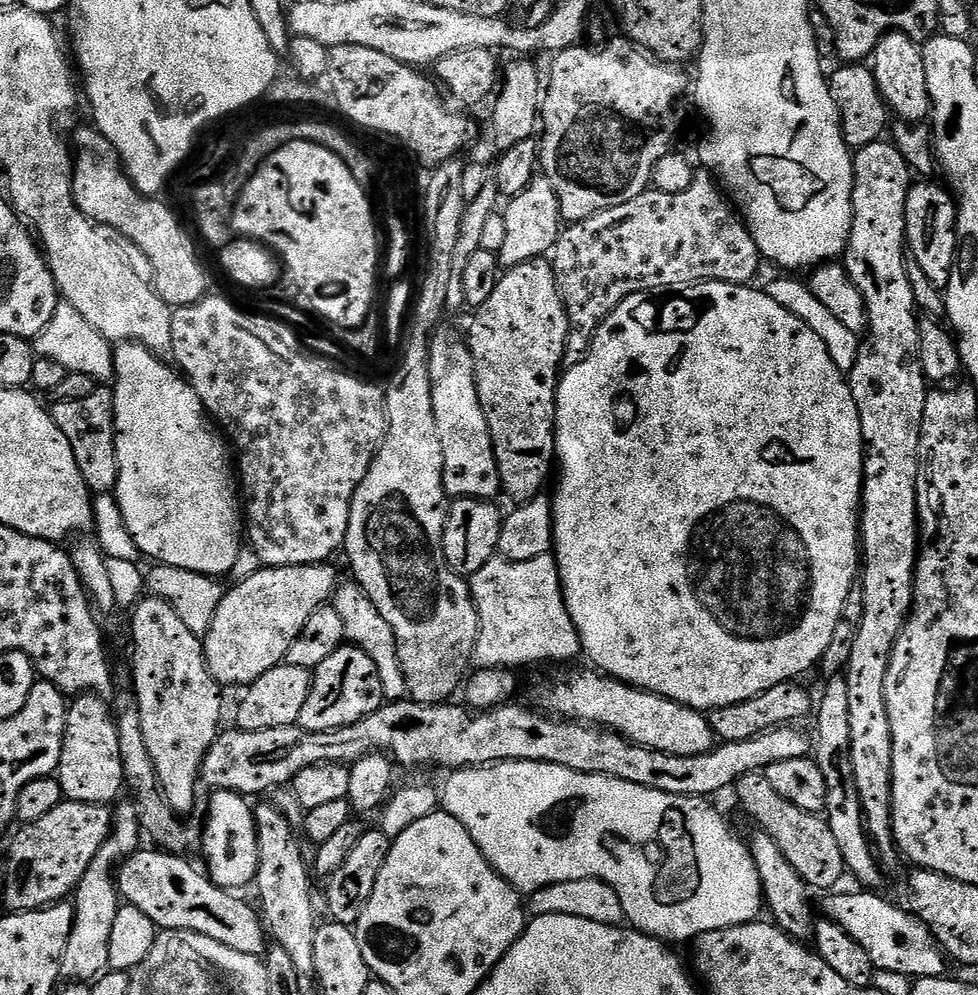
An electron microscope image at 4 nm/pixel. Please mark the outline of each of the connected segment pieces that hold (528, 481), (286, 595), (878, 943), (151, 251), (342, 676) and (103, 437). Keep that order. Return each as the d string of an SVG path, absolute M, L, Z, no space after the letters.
M547 259L527 260L518 266L507 269L501 275L498 286L494 286L494 294L482 302L482 306L475 309L472 325L466 331L468 349L472 351L474 366L476 367L476 385L478 386L478 398L482 402L482 410L486 414L486 422L490 426L490 438L494 446L494 454L498 462L500 471L501 489L512 499L512 502L523 502L532 500L535 496L541 495L545 491L544 483L548 480L548 475L553 475L554 461L556 460L556 385L560 383L562 375L562 365L564 362L564 344L568 341L570 325L568 323L568 311L564 308L564 299L560 293L560 287L556 281L556 275L551 263Z
M331 563L303 564L302 566L282 566L270 568L257 567L254 574L237 579L233 588L229 587L224 593L218 606L218 614L204 637L204 653L210 674L217 684L253 684L266 670L274 670L274 666L285 663L288 659L290 646L294 646L294 638L302 634L302 626L310 619L310 614L333 599L338 587L336 572Z
M872 890L828 894L824 900L823 915L838 922L856 942L870 954L873 969L898 971L911 978L921 976L944 976L945 953L931 930L907 907L899 908Z
M94 126L78 129L70 140L74 145L72 195L78 210L133 240L150 262L156 276L156 292L169 307L177 309L200 301L207 295L208 278L177 216L161 199L146 196L137 189L118 150Z
M345 646L334 650L334 654L312 672L312 689L306 698L306 706L302 706L299 725L311 732L338 730L350 726L350 722L358 722L358 718L366 718L366 714L374 714L383 703L384 687L382 678L378 678L374 658L370 658L366 650Z
M97 386L94 394L89 394L86 398L56 400L50 408L58 430L66 434L66 442L70 442L70 450L74 450L78 470L82 470L82 476L89 489L96 494L111 493L118 482L116 419L112 393L111 387Z

